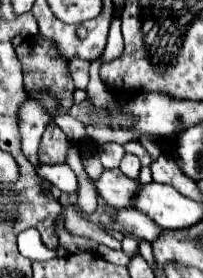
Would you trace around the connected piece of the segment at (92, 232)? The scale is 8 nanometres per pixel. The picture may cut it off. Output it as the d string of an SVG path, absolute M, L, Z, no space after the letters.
M67 207L65 209L65 223L67 223L69 231L73 231L73 235L95 239L97 243L107 245L109 249L121 249L121 241L113 239L107 231L103 231L103 227L87 221L83 215L77 215L77 207Z

